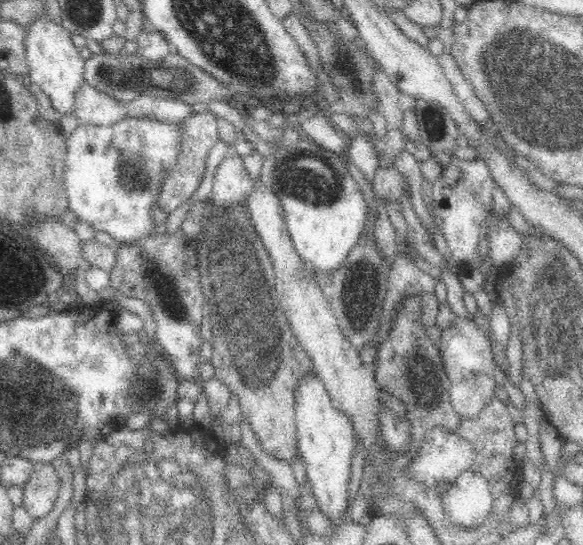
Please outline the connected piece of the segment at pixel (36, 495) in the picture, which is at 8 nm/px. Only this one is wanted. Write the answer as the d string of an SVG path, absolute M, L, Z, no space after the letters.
M51 463L33 465L33 472L22 487L22 504L31 521L44 520L55 508L61 484Z

